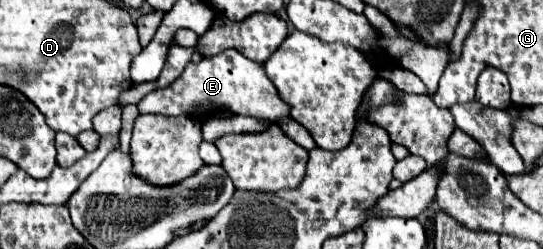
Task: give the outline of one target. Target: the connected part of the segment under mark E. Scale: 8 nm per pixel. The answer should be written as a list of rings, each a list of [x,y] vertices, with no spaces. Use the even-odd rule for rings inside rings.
[[[235,49],[227,53],[219,53],[215,57],[205,57],[197,65],[189,63],[179,81],[173,81],[167,89],[159,89],[159,93],[149,93],[143,101],[139,101],[139,113],[161,113],[161,115],[187,115],[195,117],[195,109],[203,107],[207,115],[217,113],[219,109],[227,107],[235,115],[251,115],[267,121],[277,121],[289,115],[285,101],[277,95],[275,85],[265,75],[263,65],[247,61]]]

